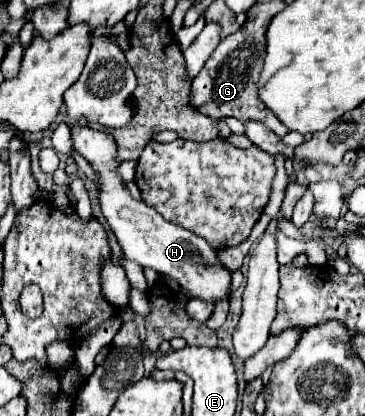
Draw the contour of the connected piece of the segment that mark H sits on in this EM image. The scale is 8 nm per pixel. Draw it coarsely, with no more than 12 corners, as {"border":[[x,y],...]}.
{"border":[[73,128],[125,258],[191,298],[229,298],[231,274],[197,234],[135,200],[113,134]]}

